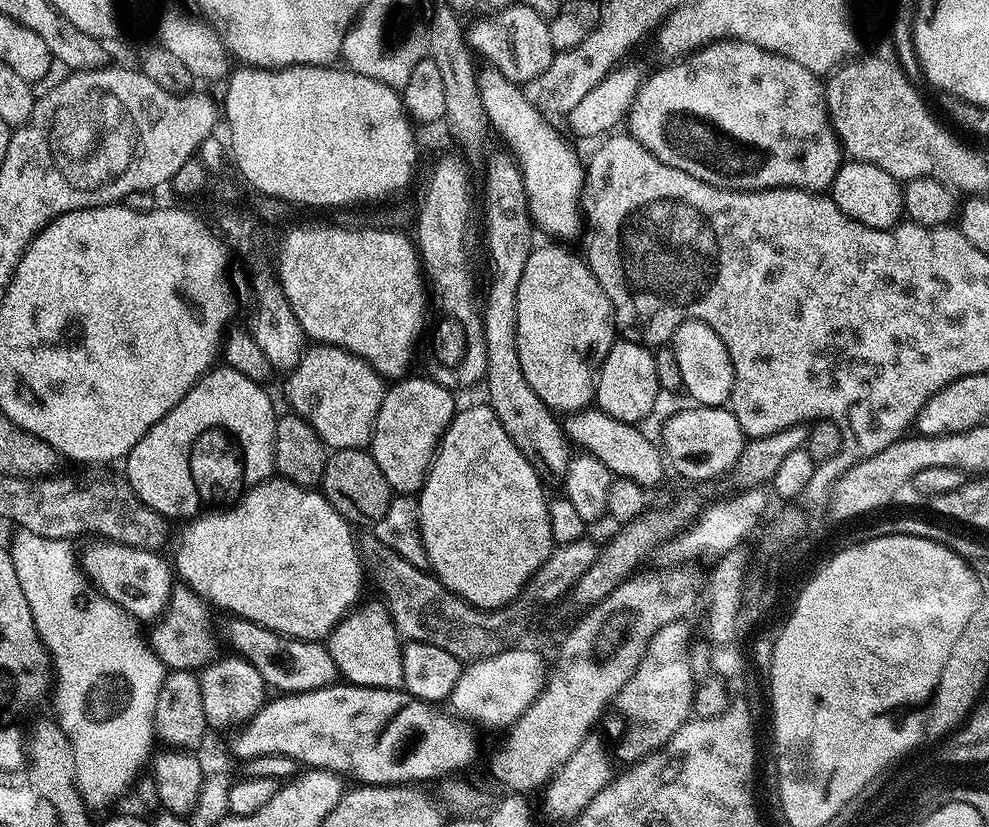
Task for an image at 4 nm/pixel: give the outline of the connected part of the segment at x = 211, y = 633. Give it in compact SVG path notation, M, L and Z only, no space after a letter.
M183 582L172 585L172 597L163 616L155 621L156 628L150 635L150 647L156 657L164 663L165 669L177 672L203 670L217 659L216 632L212 629L213 609Z

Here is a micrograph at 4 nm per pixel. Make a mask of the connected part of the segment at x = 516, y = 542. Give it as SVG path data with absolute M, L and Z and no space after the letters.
M487 402L472 404L469 408L461 407L457 411L456 417L450 422L450 426L445 430L444 437L440 440L440 447L436 450L436 457L432 460L428 476L418 493L422 542L426 546L428 568L434 573L436 579L441 580L455 596L462 597L467 604L473 604L475 608L485 610L500 608L519 596L528 579L538 570L538 566L542 566L542 562L546 562L546 558L550 558L554 547L550 534L550 514L548 513L550 500L549 497L544 497L544 491L546 491L544 481L534 470L534 466L530 466L530 462L526 462L522 450L518 450L518 446L514 446L514 442L510 442L510 434L506 434L506 430L502 430L502 422L498 422L492 407Z

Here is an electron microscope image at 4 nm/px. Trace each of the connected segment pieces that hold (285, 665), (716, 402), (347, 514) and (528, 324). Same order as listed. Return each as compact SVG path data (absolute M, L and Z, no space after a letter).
M229 619L228 644L240 659L250 662L258 674L262 674L269 689L277 688L280 694L309 692L319 688L328 688L337 683L338 673L330 658L327 647L315 640L294 640L291 636L281 636L266 626L258 626L249 620Z
M683 320L676 325L670 347L674 358L678 358L678 370L682 370L683 391L693 396L697 405L705 408L719 408L727 405L732 398L734 386L734 366L730 362L730 354L726 346L722 346L722 338L710 330L700 320Z
M338 448L327 457L325 470L321 476L319 487L325 498L353 526L368 524L374 526L382 514L386 514L386 506L390 506L393 490L386 482L386 474L378 470L378 462L374 462L371 451L362 448Z
M548 242L545 248L533 247L530 258L526 258L522 278L518 281L516 306L516 345L518 362L522 362L522 374L526 374L530 390L534 390L544 405L557 414L583 412L595 401L596 377L600 375L606 354L618 339L610 298L606 298L598 278L594 278L587 263L564 248L567 247L552 242Z

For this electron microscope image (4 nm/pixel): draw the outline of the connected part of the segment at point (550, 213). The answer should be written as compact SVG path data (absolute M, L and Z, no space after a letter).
M484 66L479 69L477 78L478 90L481 92L482 106L485 107L491 131L505 140L507 151L511 152L520 165L520 174L528 199L528 213L532 215L532 223L548 235L560 242L572 240L582 232L582 193L584 190L585 165L576 157L576 152L552 129L553 121L543 116L524 97L523 87L510 78L506 78L496 68Z

